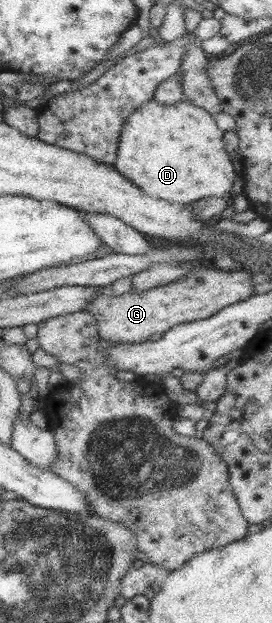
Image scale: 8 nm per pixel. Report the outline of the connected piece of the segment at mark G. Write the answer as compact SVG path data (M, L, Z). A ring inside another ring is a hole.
M203 268L195 270L195 273L187 273L168 285L139 294L131 289L128 293L113 297L110 287L105 287L98 289L99 295L85 306L85 311L94 317L101 340L115 345L144 343L152 334L164 333L181 323L207 319L223 307L249 299L254 295L251 277L247 271L233 269L225 273Z

